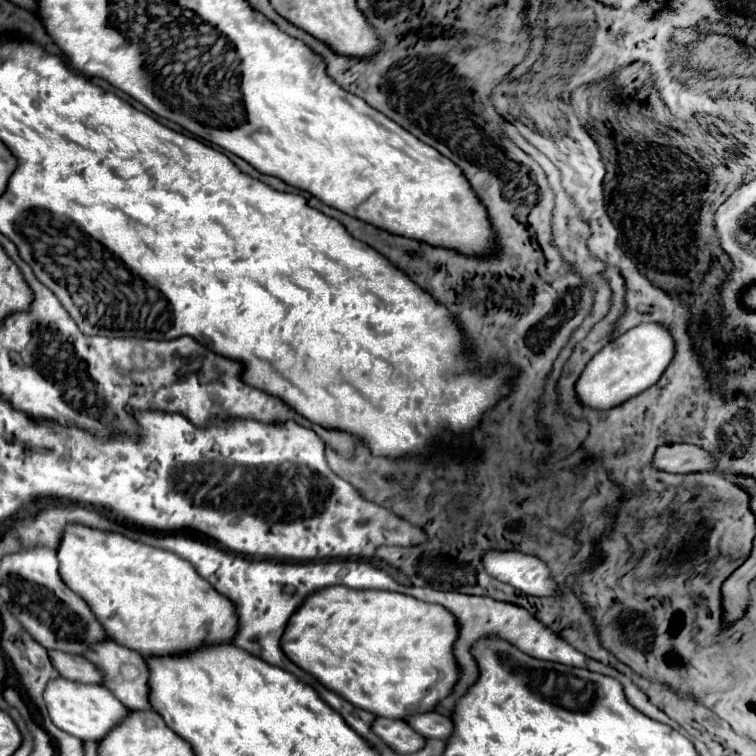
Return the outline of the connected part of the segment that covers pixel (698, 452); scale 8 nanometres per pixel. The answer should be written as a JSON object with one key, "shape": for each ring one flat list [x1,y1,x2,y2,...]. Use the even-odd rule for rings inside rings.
{"shape":[[676,443,676,445,662,445,656,449,652,457,652,467,668,473,696,473,706,471,714,465,714,461,704,453,704,449,696,445]]}

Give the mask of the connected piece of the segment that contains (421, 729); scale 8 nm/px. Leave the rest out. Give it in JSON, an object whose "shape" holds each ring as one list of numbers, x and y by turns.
{"shape":[[420,713,404,719,416,733,420,733,424,739,448,739,452,733,452,721,440,713]]}

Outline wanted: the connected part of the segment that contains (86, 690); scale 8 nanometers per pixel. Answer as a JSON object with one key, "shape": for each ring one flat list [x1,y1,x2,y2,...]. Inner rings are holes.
{"shape":[[64,677,48,681,44,703,52,723,82,741,100,741,128,713,128,707,124,707,106,687,96,683,78,683]]}

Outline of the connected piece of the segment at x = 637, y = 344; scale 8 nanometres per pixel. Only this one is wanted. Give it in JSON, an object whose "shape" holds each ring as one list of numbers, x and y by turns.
{"shape":[[638,325,634,331,620,335,618,339,610,341,602,351,598,351,592,361,586,365,584,373,576,383,576,397,582,407,588,409,614,409,628,399,640,395,658,379,662,377,664,369,672,361,674,355,674,341,670,333,662,325]]}

